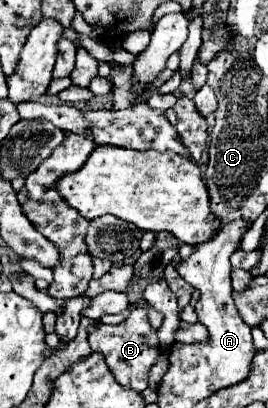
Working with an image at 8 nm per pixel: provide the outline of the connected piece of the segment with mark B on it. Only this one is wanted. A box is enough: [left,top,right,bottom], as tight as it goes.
[89,308,159,392]

